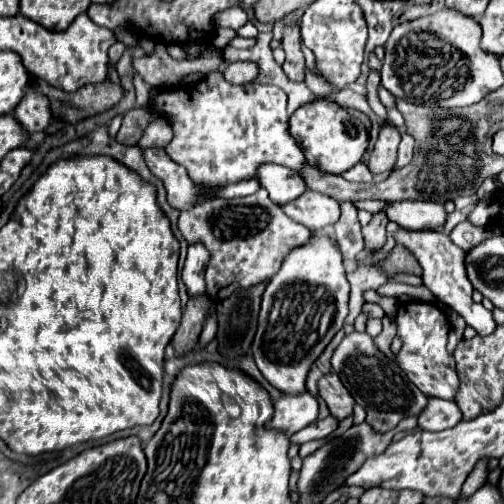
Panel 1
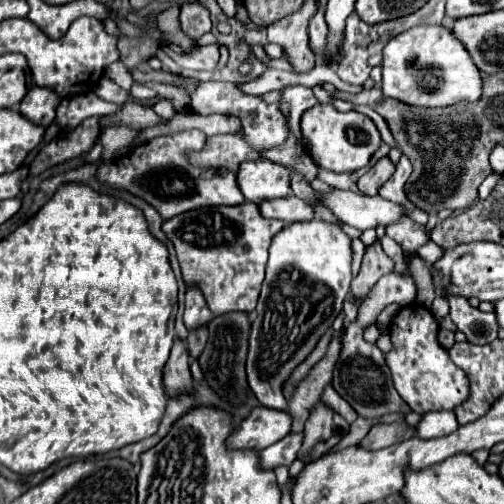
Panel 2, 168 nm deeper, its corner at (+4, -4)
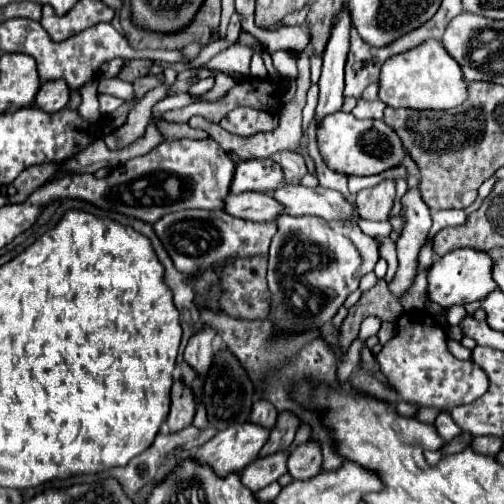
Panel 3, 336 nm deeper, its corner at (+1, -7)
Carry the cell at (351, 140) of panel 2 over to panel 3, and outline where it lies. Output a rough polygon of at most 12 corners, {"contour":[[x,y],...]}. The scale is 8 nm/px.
{"contour":[[343,111],[317,127],[325,163],[375,175],[407,155],[397,133]]}

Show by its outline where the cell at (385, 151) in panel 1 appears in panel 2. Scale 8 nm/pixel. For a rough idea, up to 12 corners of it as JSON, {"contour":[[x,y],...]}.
{"contour":[[382,158],[358,180],[358,190],[376,196],[394,174],[394,164]]}

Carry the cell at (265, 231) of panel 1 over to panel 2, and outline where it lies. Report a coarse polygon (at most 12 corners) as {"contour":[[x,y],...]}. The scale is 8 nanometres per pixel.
{"contour":[[254,202],[164,220],[210,312],[252,312],[282,220]]}

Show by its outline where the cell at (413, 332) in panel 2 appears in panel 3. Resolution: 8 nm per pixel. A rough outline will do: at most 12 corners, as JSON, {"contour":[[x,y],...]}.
{"contour":[[405,311],[375,355],[411,405],[451,411],[487,391],[427,311]]}

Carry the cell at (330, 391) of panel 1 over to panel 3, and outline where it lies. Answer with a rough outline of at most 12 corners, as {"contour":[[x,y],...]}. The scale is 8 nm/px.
{"contour":[[319,441],[297,445],[287,471],[301,481],[321,473]]}

